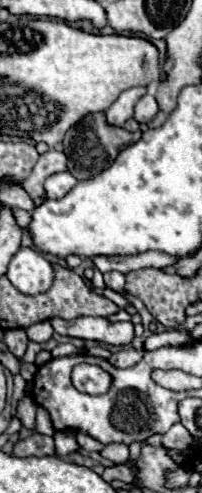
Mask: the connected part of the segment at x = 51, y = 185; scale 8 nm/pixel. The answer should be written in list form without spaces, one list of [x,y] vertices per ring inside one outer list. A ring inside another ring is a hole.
[[[69,171],[51,175],[51,177],[45,181],[47,199],[61,199],[61,197],[65,197],[75,185],[77,185],[77,179],[75,179]]]

